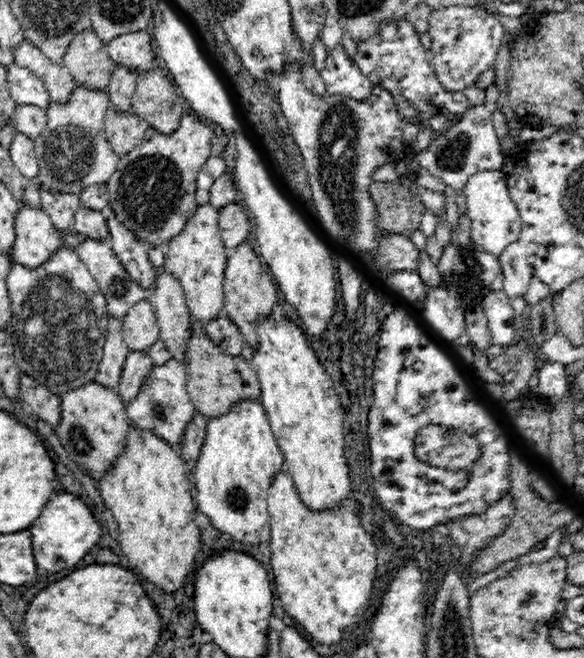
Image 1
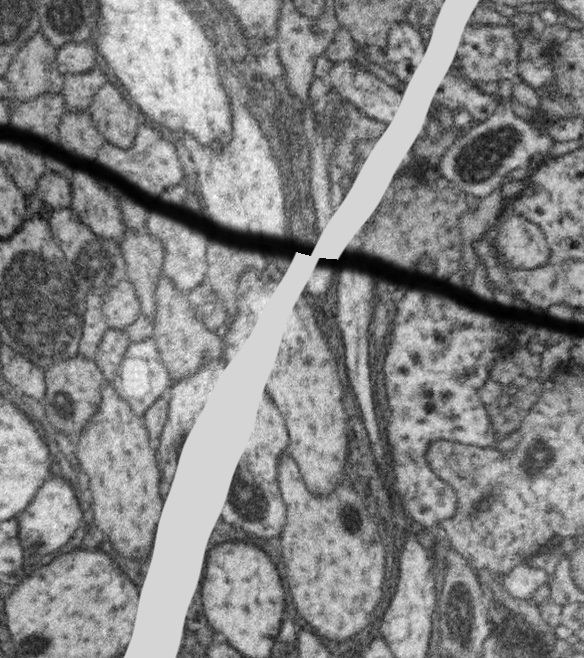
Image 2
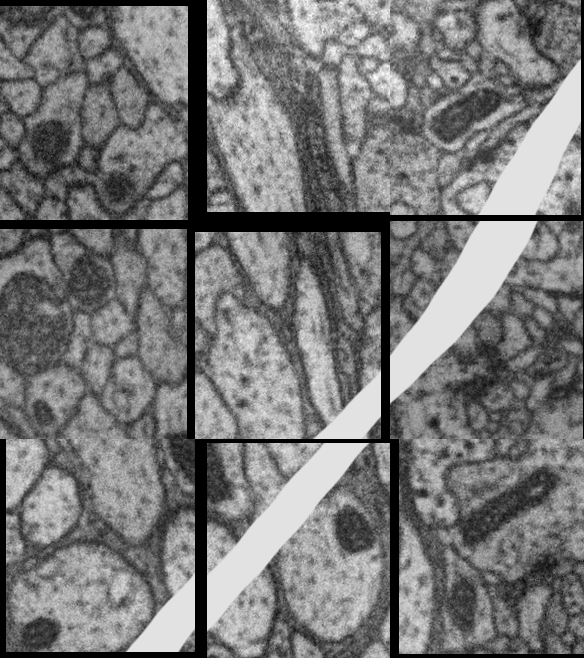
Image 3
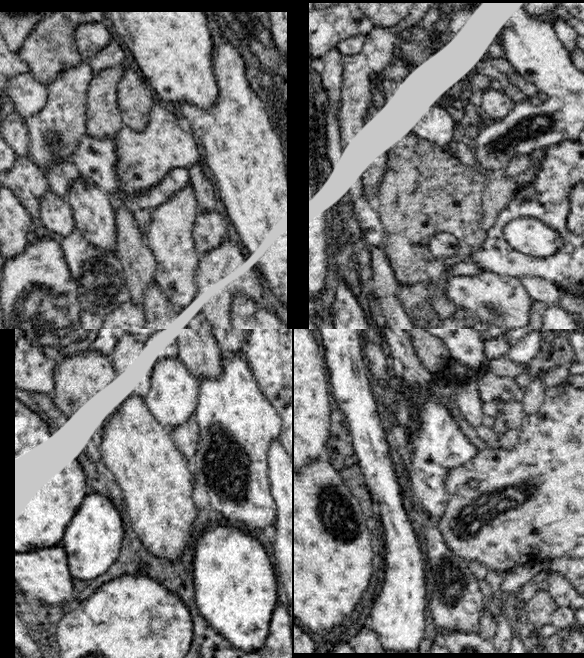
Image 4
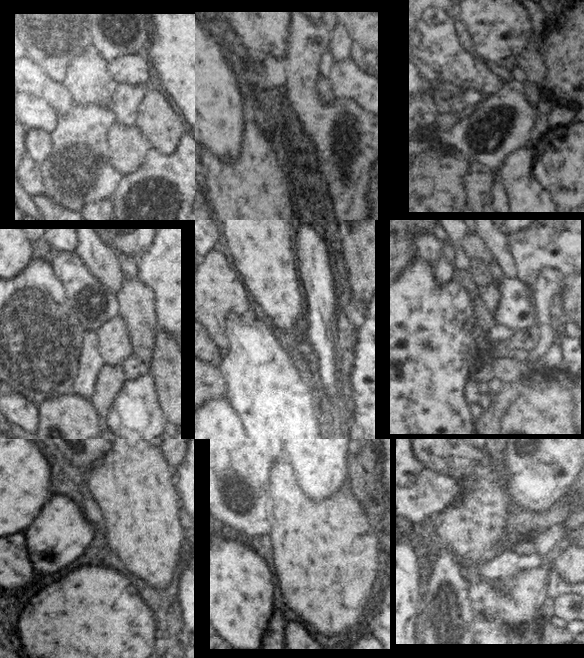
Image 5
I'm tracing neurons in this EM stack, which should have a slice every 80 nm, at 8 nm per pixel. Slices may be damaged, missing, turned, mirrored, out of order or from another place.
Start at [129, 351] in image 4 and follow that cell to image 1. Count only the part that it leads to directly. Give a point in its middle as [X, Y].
[139, 365]

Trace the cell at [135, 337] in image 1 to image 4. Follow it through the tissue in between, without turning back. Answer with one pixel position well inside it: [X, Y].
[125, 326]

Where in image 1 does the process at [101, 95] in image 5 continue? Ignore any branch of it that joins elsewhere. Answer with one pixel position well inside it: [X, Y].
[88, 57]

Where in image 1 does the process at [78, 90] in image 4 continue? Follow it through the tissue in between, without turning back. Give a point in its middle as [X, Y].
[73, 153]

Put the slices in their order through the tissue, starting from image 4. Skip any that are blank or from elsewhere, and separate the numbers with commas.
4, 3, 2, 5, 1

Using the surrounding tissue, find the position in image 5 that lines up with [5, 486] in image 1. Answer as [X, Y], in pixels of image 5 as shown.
[0, 490]

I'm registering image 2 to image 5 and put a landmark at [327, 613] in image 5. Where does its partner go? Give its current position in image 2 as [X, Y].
[340, 626]

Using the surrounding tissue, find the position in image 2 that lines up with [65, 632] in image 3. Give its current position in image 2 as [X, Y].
[62, 640]

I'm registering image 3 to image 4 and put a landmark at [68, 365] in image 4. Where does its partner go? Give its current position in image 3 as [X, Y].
[37, 369]

